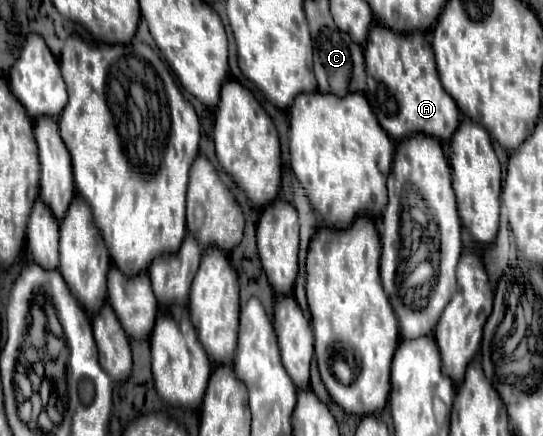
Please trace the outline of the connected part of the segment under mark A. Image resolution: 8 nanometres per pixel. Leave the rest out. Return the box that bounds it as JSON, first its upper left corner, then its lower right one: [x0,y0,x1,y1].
[364,24,460,142]

